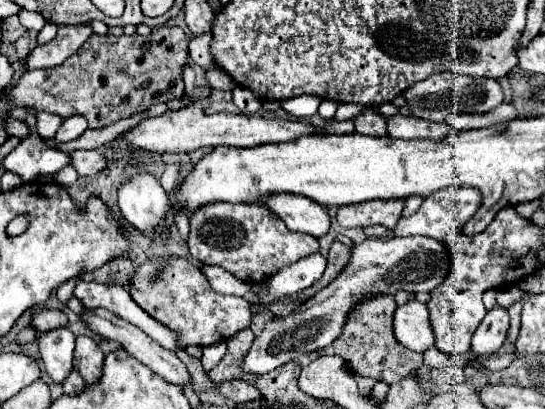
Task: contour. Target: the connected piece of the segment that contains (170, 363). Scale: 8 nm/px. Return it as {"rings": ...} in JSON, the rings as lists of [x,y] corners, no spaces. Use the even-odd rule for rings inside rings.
{"rings":[[[86,308],[86,312],[84,314],[80,314],[80,320],[94,332],[94,334],[98,334],[98,336],[102,336],[102,338],[106,338],[106,340],[114,340],[114,342],[118,342],[118,344],[122,344],[130,354],[134,354],[134,358],[138,358],[140,362],[144,362],[148,368],[152,368],[154,372],[158,372],[164,380],[170,380],[172,384],[182,384],[184,388],[192,388],[192,384],[190,384],[190,374],[188,374],[188,370],[186,370],[186,366],[176,358],[176,354],[174,352],[170,352],[170,350],[166,350],[166,348],[162,348],[160,344],[156,344],[150,336],[146,336],[140,328],[136,328],[134,324],[128,324],[126,320],[122,320],[120,316],[116,316],[114,312],[108,312],[108,310],[104,310],[104,308]]]}

